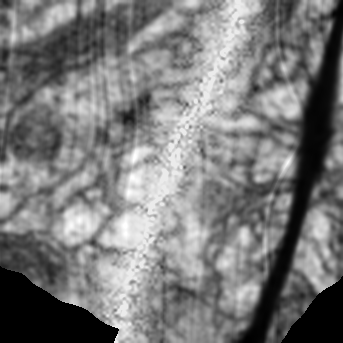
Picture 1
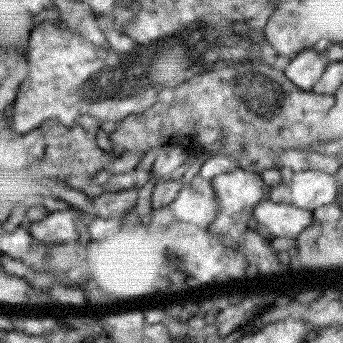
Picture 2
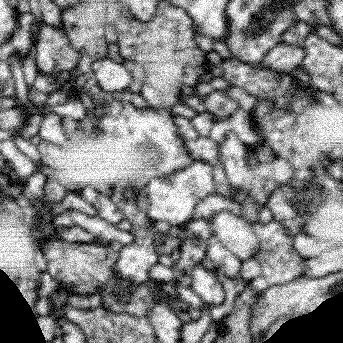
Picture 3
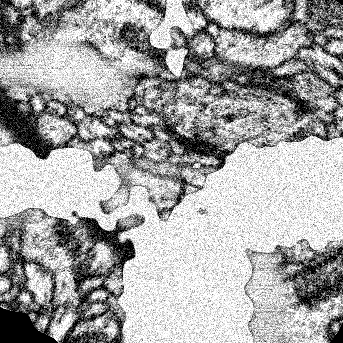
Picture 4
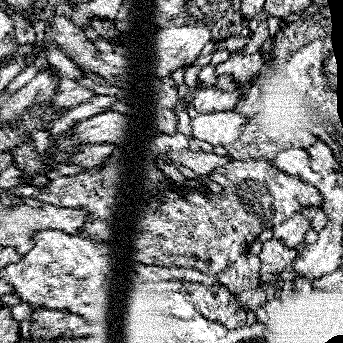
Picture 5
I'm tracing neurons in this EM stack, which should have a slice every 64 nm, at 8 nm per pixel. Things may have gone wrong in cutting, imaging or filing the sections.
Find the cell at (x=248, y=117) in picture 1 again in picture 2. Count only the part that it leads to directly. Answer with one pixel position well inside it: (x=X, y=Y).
(x=100, y=229)

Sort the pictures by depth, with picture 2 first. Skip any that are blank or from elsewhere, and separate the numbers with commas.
2, 1, 4, 5, 3

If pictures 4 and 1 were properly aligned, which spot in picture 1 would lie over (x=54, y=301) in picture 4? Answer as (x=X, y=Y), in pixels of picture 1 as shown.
(x=313, y=242)

